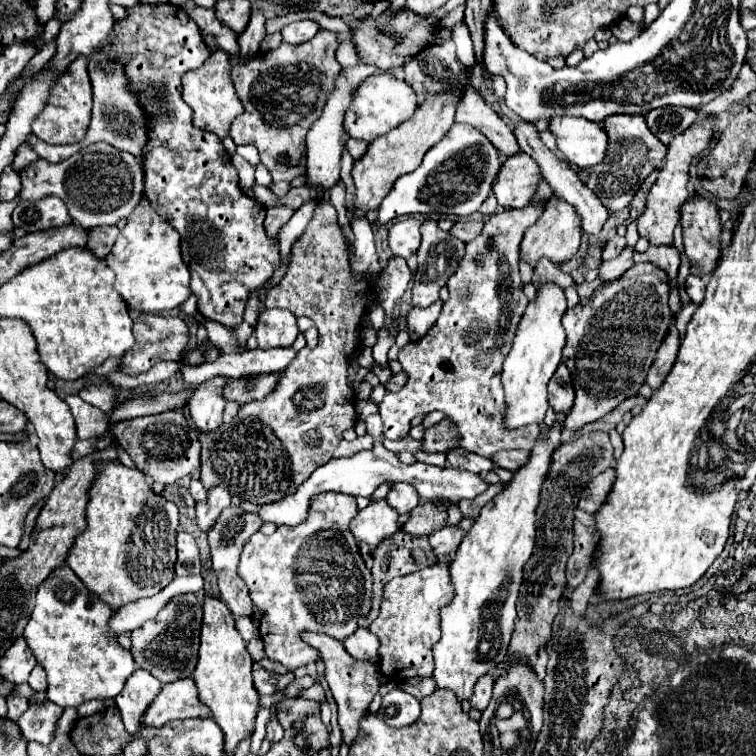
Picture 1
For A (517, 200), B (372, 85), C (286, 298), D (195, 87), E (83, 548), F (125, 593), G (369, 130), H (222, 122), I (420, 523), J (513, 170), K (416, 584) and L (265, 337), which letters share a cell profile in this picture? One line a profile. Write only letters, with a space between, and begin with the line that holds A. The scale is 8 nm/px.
A J
B G
C
D H
E F
I
K
L

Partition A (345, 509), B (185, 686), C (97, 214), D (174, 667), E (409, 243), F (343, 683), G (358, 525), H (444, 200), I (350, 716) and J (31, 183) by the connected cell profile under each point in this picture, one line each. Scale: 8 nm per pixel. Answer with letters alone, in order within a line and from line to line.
A
B
C J
D
E
F I
G
H

